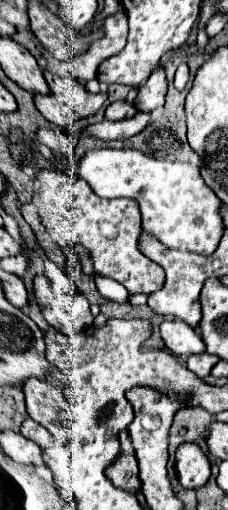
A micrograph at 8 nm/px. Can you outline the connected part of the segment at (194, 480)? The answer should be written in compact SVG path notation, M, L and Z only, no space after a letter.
M183 443L175 453L175 469L179 483L185 489L197 489L207 483L211 465L205 453L195 443Z

